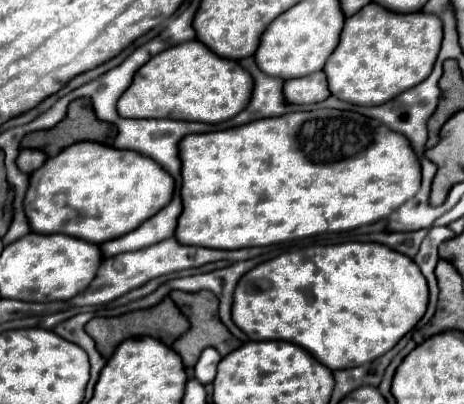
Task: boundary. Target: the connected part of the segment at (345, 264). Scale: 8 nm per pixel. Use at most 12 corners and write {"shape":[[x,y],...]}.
{"shape":[[381,243],[294,249],[241,277],[233,323],[329,369],[425,315],[417,263]]}

